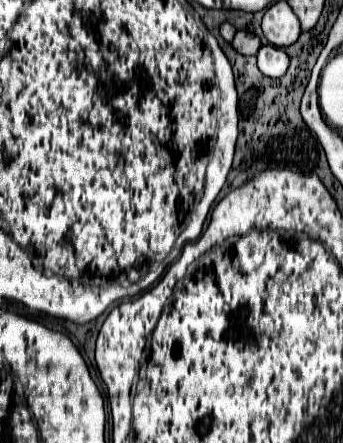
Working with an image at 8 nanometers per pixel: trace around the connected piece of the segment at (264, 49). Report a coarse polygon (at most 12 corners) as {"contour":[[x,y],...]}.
{"contour":[[261,46],[259,70],[281,78],[291,62],[283,48]]}

